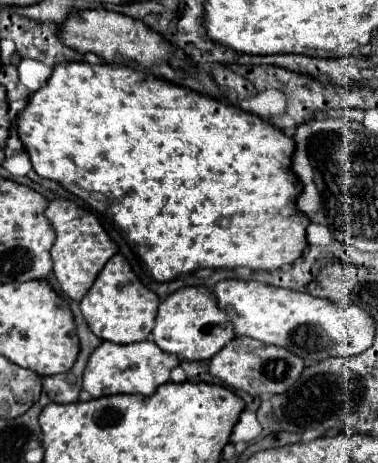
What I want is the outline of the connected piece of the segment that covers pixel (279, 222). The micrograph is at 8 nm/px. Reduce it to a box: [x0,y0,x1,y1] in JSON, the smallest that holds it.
[18,63,310,281]

